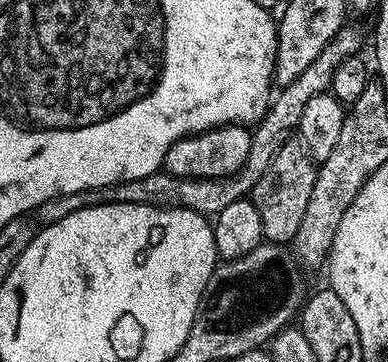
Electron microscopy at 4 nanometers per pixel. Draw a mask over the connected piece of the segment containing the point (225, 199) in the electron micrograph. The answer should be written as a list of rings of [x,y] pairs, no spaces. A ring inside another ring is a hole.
[[[345,26],[318,54],[318,57],[295,78],[295,82],[284,85],[280,89],[282,92],[272,97],[268,110],[252,129],[253,145],[249,151],[249,158],[235,176],[224,180],[191,180],[187,176],[172,176],[169,172],[158,170],[147,174],[147,178],[124,180],[122,184],[112,184],[110,188],[98,188],[92,192],[76,192],[51,198],[35,209],[38,225],[54,224],[67,218],[67,214],[75,214],[75,210],[83,210],[96,204],[138,204],[156,208],[182,208],[200,212],[206,218],[216,217],[217,213],[223,210],[223,206],[231,206],[231,202],[246,199],[252,193],[255,182],[263,178],[263,170],[271,166],[271,158],[275,158],[277,151],[284,146],[286,140],[290,139],[292,132],[289,131],[292,128],[294,131],[300,125],[303,106],[307,106],[311,98],[329,92],[333,87],[333,75],[340,64],[347,57],[358,55],[361,51],[360,34],[351,26]]]

